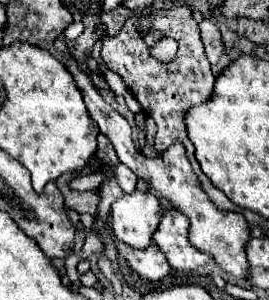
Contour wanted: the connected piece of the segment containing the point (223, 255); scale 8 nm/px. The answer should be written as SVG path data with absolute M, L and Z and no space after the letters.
M54 40L54 46L56 50L66 58L66 68L68 72L72 74L78 90L82 92L84 96L84 104L90 112L90 116L96 120L98 128L102 134L106 134L110 138L110 142L114 144L114 150L120 158L122 164L126 164L136 176L144 178L152 192L160 198L166 198L176 210L184 212L190 220L190 242L194 248L198 248L200 252L206 252L206 254L212 254L212 258L216 260L216 264L220 264L222 270L226 270L228 274L236 276L236 278L246 278L246 272L250 268L248 260L246 260L246 244L250 240L250 226L246 222L246 218L238 212L228 212L228 210L220 210L216 208L208 196L202 192L202 186L200 186L200 180L198 176L194 174L188 158L186 158L186 152L182 148L182 144L172 144L164 154L160 154L158 158L146 158L144 154L140 154L132 140L130 140L130 124L102 98L100 90L96 88L92 76L88 76L86 72L82 72L78 68L78 62L70 56L70 48L64 40Z

